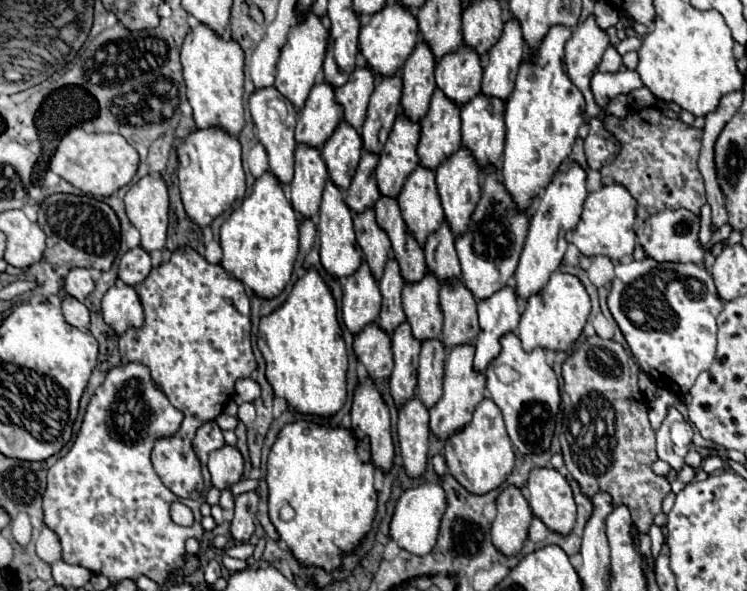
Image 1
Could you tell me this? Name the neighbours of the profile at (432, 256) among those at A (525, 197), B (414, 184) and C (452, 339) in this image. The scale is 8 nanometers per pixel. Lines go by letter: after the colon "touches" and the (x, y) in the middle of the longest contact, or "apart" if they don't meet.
A: apart
B: touches (432, 233)
C: touches (449, 280)

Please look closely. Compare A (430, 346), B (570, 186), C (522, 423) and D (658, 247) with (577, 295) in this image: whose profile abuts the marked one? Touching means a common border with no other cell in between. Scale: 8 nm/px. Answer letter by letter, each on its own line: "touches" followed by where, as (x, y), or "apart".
A: apart
B: touches (543, 287)
C: touches (529, 351)
D: apart

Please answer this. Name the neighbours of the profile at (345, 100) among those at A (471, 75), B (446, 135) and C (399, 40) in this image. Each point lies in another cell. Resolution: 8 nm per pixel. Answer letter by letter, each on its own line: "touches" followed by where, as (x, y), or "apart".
A: apart
B: apart
C: touches (371, 72)

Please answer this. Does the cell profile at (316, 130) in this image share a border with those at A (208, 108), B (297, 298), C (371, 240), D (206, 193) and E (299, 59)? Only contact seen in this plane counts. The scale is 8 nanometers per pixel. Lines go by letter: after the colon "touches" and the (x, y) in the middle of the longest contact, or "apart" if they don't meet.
A: apart
B: apart
C: apart
D: apart
E: touches (308, 96)

